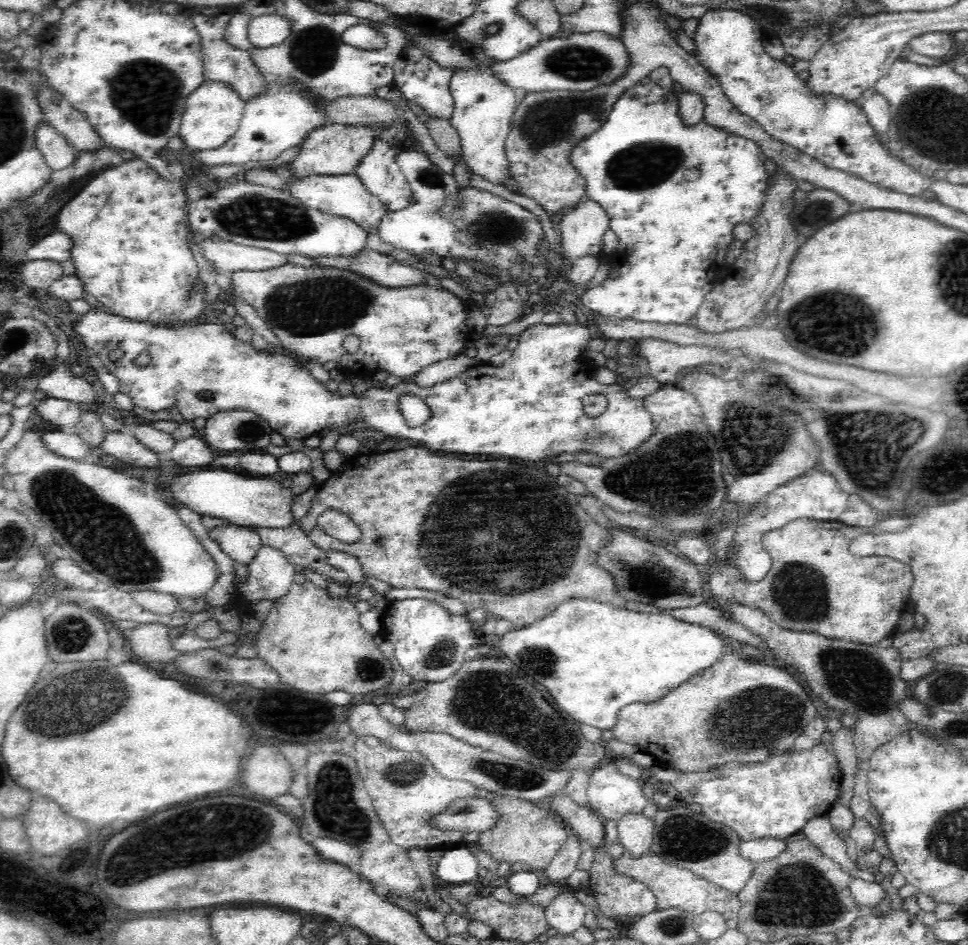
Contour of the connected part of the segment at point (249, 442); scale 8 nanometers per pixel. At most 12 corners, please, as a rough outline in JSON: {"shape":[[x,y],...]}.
{"shape":[[240,409],[204,420],[214,450],[261,452],[272,427]]}

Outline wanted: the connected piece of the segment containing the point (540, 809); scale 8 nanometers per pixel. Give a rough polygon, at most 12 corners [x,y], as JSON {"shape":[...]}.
{"shape":[[487,795],[501,812],[477,845],[545,870],[568,829],[544,805]]}

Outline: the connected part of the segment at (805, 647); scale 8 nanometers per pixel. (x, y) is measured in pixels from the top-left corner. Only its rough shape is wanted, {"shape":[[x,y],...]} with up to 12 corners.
{"shape":[[718,600],[796,666],[815,696],[860,715],[858,759],[911,729],[897,648],[786,630]]}

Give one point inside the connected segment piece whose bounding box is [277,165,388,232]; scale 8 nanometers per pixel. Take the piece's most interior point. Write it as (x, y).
(346, 195)

